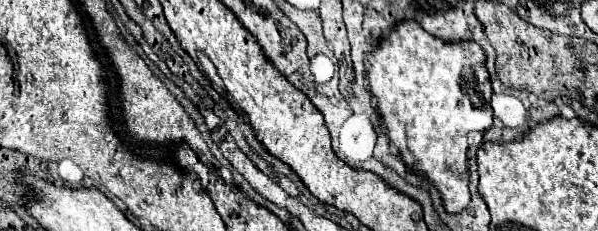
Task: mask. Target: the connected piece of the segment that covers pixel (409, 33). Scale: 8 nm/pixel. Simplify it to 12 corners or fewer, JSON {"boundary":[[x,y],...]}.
{"boundary":[[403,21],[367,81],[403,163],[469,205],[467,135],[493,123],[475,43]]}

